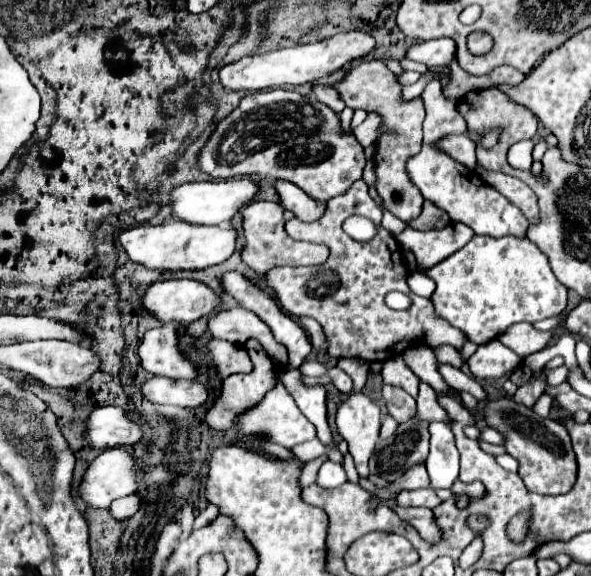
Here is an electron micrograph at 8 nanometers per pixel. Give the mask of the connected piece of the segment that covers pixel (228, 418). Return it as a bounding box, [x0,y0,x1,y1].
[205,340,275,430]

